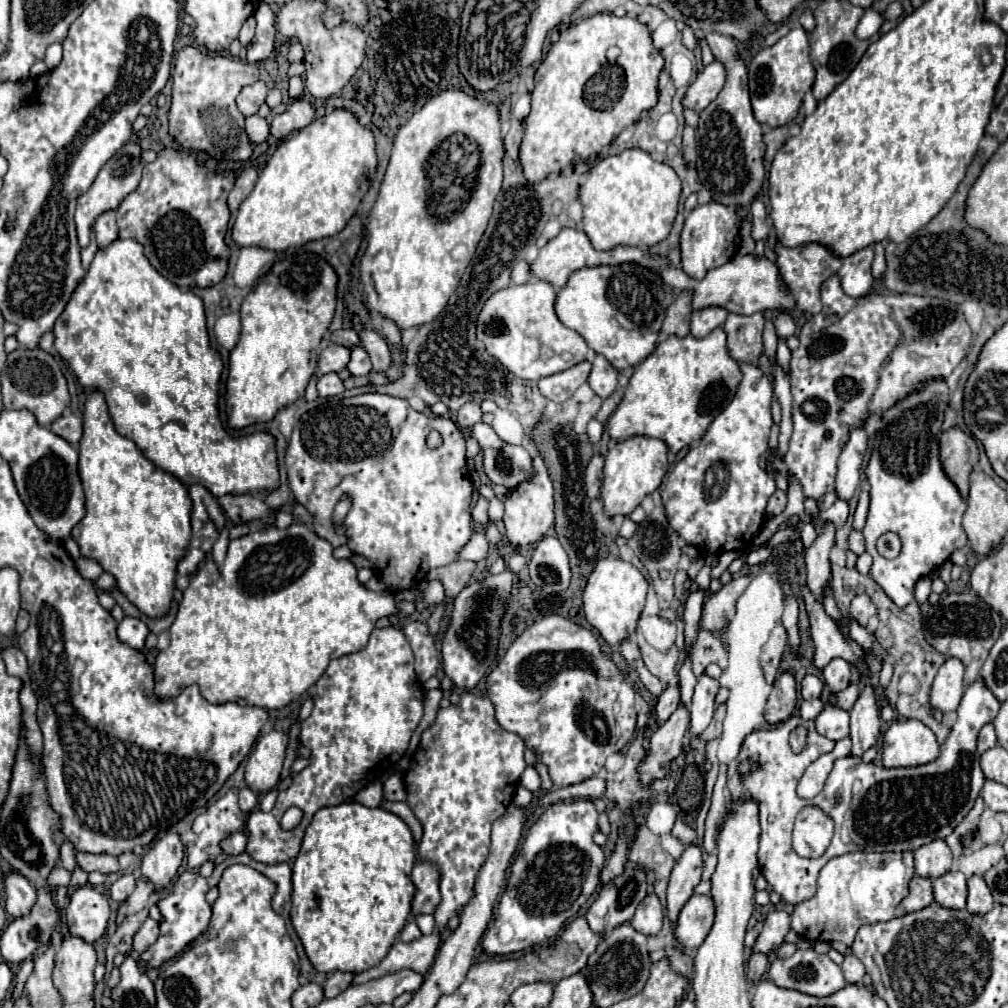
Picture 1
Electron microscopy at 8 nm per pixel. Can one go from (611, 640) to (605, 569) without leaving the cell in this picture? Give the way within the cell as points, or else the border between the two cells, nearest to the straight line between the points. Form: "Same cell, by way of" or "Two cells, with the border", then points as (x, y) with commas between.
Same cell, by way of (607, 619)

